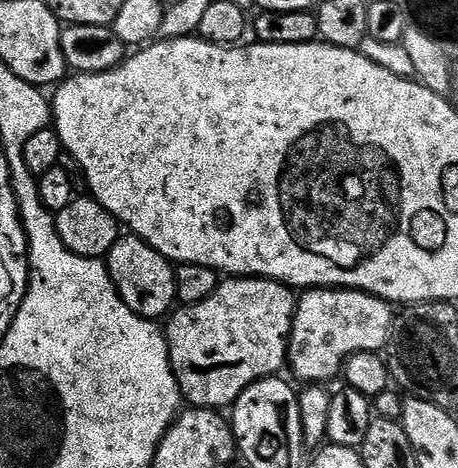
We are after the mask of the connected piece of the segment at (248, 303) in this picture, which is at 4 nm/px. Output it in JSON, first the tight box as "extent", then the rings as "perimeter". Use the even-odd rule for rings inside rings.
{"extent":[163,277,297,409],"perimeter":[[[229,277],[218,282],[215,293],[211,293],[207,301],[178,306],[168,316],[163,330],[169,346],[171,369],[175,373],[182,400],[194,407],[229,409],[243,389],[251,386],[256,379],[276,376],[280,372],[277,370],[286,366],[289,357],[289,334],[297,300],[294,288],[273,279]]]}

